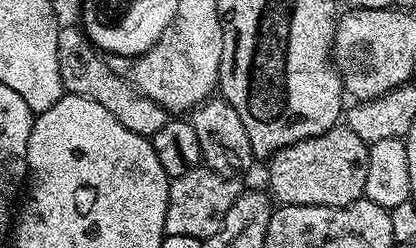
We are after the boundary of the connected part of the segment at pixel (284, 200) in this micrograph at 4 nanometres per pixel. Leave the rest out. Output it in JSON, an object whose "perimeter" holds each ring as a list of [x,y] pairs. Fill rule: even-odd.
{"perimeter":[[[346,125],[331,127],[318,137],[298,141],[289,147],[283,147],[267,160],[268,183],[272,186],[271,194],[280,198],[281,204],[289,207],[345,207],[364,198],[366,189],[366,169],[368,168],[369,144],[358,137]]]}

